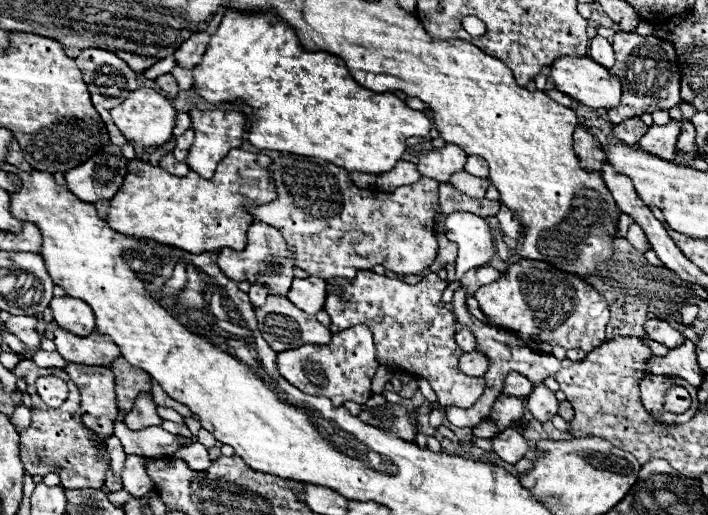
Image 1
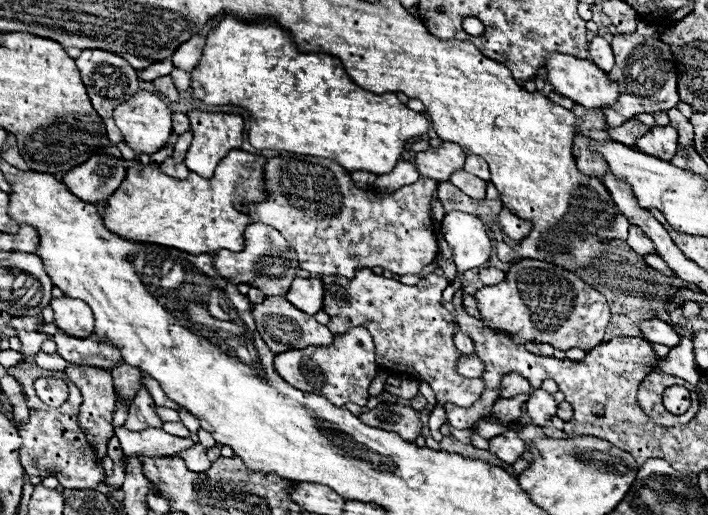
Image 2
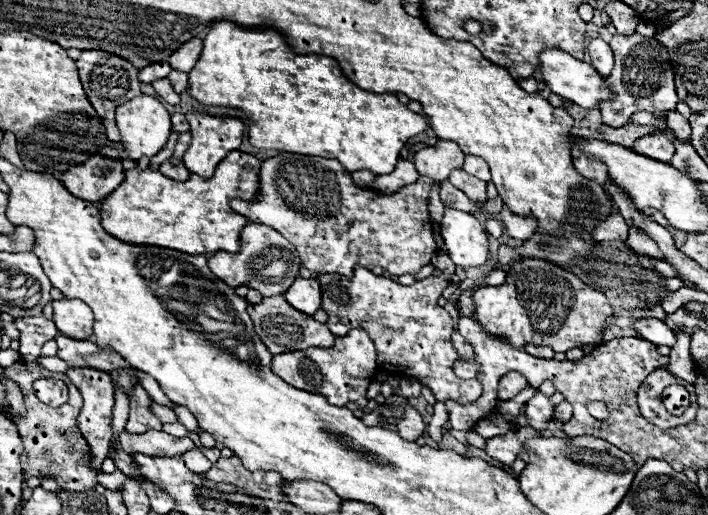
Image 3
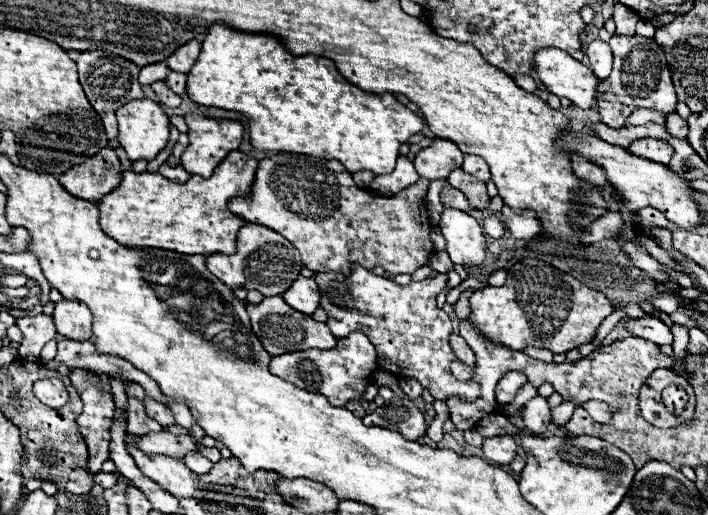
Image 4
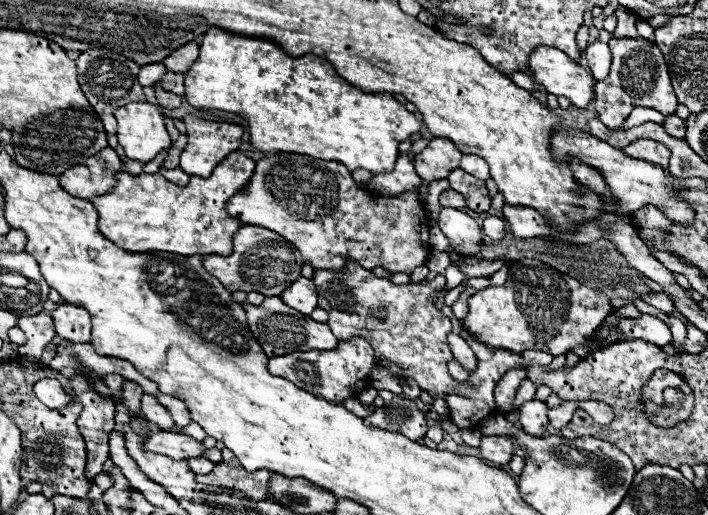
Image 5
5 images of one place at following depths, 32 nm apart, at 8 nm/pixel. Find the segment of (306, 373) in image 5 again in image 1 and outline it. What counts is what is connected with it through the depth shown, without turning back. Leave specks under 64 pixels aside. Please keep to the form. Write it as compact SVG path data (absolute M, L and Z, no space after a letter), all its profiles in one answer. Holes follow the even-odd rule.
M352 326L350 330L336 332L332 342L326 346L306 344L294 350L280 352L276 358L276 366L280 374L298 390L306 394L326 396L334 406L342 406L344 402L366 404L370 394L370 382L378 370L376 348L372 342L372 334L366 326Z

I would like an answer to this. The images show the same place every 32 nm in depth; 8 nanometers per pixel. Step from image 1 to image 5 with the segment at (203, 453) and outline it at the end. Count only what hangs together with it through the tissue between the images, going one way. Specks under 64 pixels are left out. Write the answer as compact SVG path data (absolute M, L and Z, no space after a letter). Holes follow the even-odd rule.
M188 458L188 464L196 474L210 474L214 470L214 462L206 458Z

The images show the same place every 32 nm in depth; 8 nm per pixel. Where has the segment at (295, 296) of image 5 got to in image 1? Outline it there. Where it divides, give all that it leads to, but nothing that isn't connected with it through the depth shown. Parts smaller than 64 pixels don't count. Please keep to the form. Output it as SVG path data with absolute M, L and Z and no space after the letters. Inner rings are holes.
M294 278L290 292L286 294L286 298L298 306L300 310L304 310L306 314L316 314L324 308L324 300L326 300L326 282L322 278Z

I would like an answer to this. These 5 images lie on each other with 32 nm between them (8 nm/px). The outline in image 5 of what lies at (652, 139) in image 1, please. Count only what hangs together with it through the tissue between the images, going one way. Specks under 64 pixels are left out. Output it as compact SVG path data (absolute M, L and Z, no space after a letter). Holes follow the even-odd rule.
M636 140L632 144L628 144L624 148L624 154L630 158L638 158L650 164L656 164L660 168L668 168L668 158L670 158L670 150L654 140Z

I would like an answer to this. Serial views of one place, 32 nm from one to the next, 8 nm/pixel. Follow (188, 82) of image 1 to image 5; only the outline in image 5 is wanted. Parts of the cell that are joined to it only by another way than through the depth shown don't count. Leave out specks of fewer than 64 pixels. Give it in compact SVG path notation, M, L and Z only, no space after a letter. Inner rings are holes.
M166 72L162 76L162 82L158 82L162 88L166 88L168 92L174 92L178 96L184 94L184 76L180 72Z

